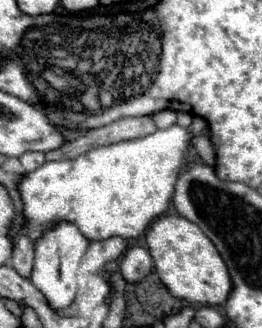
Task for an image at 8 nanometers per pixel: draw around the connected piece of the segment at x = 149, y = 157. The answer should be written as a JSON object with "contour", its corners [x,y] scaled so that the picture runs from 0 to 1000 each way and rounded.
{"contour":[[[733,354],[733,378],[718,390],[664,378],[634,396],[595,396],[542,421],[466,427],[443,439],[351,451],[344,463],[305,470],[282,488],[168,494],[153,512],[99,530],[69,567],[84,610],[92,610],[92,665],[115,695],[107,720],[122,732],[137,732],[137,720],[153,720],[153,707],[168,707],[160,695],[183,671],[260,671],[260,677],[290,683],[336,732],[405,732],[427,720],[527,726],[588,665],[603,665],[611,652],[626,652],[641,640],[679,530],[710,494],[718,451],[733,439],[740,415],[794,415],[805,436],[809,427],[832,427],[832,360],[824,360],[824,372],[794,378],[779,360]]]}

